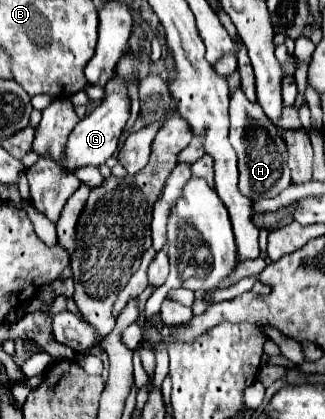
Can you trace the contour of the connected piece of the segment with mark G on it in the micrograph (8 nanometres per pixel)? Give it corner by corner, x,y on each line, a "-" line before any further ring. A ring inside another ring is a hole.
130,51
126,57
122,57
122,61
118,65
118,77
108,81
108,85
104,87
106,97
102,99
102,103
90,115
86,115
82,121
78,121
78,125
72,129
66,149
64,149
64,161
58,163
64,173
76,173
78,169
82,169
86,165
102,167
106,163
106,159
114,155
122,129
130,117
130,97
126,91
124,77
128,77
130,73
138,73
138,65
140,65
140,59
136,57
134,51

